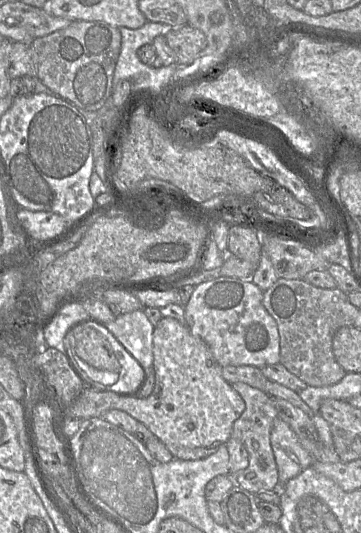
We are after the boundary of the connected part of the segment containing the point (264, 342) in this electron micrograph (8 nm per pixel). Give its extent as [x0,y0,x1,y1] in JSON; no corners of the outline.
[184,276,280,369]

